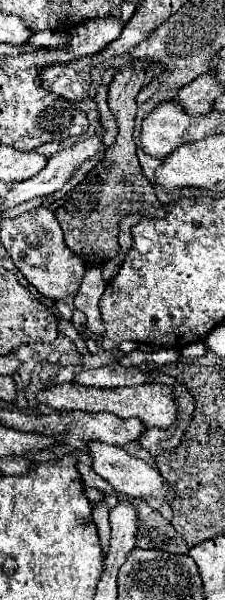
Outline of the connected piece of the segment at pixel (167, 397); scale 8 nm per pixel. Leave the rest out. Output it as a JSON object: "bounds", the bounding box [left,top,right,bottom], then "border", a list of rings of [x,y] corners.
{"bounds":[38,383,176,429],"border":[[[64,383],[56,385],[50,389],[40,391],[38,401],[56,409],[56,411],[88,411],[88,413],[98,413],[98,411],[108,411],[114,413],[122,419],[138,417],[144,421],[146,427],[158,427],[158,429],[168,429],[176,421],[176,403],[172,395],[170,385],[158,385],[158,383],[144,383],[138,387],[118,387],[118,389],[100,389],[100,387],[84,387],[78,383]]]}

